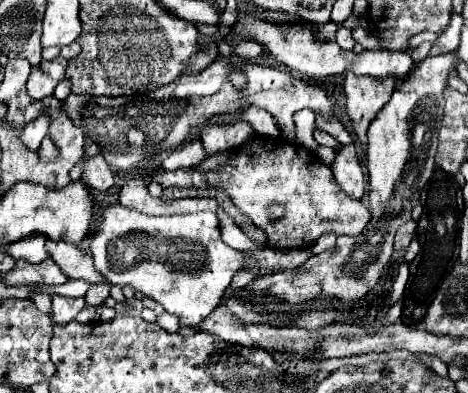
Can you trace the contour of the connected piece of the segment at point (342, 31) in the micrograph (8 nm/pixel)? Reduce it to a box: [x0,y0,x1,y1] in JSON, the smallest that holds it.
[335,26,355,50]

